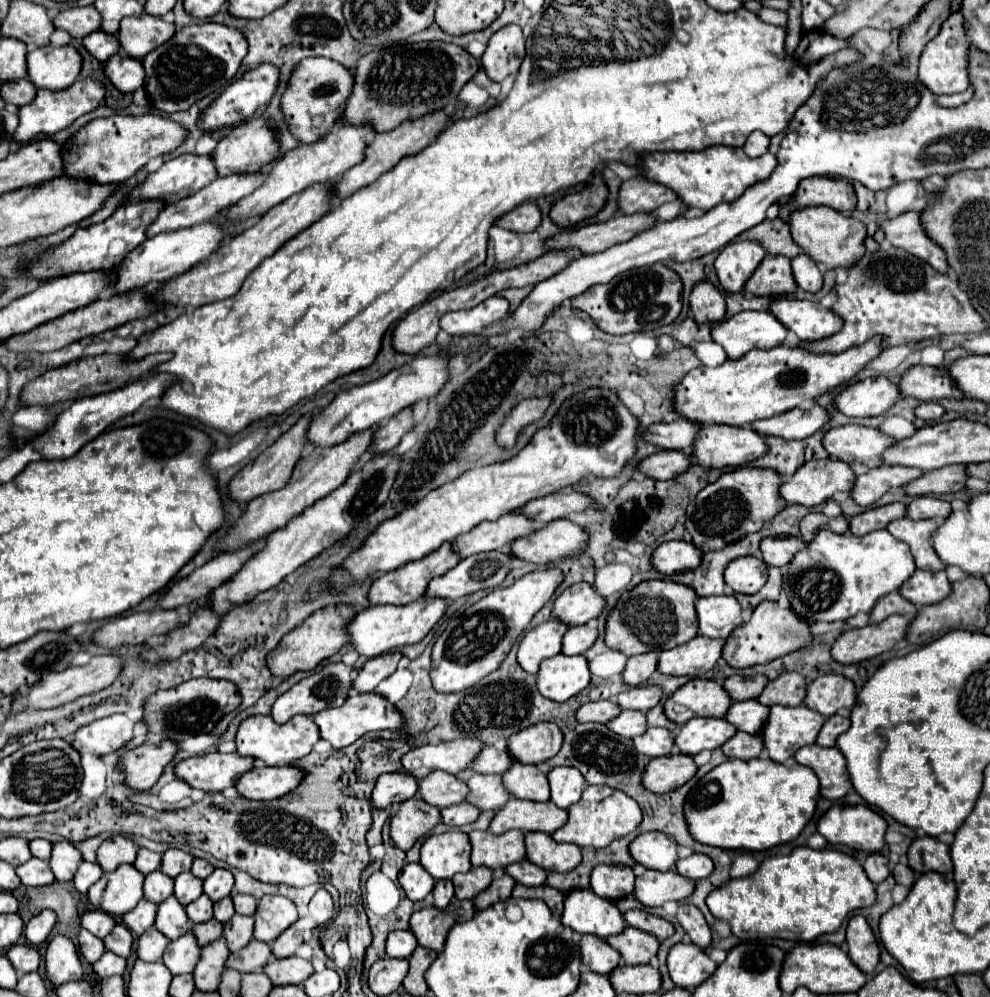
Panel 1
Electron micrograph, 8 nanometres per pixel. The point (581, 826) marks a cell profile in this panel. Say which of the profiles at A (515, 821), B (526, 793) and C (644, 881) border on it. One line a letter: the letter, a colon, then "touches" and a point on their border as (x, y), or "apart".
A: touches (563, 825)
B: apart
C: apart

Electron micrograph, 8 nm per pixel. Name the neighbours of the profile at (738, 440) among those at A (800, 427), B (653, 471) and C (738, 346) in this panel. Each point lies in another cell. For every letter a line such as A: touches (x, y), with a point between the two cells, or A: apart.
A: touches (756, 432)
B: touches (692, 457)
C: apart

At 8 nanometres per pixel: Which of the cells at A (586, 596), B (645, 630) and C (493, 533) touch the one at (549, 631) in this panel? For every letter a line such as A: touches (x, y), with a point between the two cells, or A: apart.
A: touches (563, 621)
B: apart
C: apart

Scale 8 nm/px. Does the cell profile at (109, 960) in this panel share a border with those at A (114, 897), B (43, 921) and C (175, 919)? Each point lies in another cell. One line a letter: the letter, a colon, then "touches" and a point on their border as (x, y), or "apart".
A: apart
B: apart
C: apart

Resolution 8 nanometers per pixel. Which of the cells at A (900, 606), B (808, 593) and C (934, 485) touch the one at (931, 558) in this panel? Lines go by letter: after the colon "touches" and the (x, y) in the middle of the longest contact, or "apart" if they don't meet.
A: apart
B: touches (904, 543)
C: apart

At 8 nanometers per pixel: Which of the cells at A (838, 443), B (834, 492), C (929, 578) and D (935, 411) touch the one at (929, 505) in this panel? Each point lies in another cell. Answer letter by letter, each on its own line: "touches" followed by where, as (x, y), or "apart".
A: apart
B: apart
C: apart
D: apart

